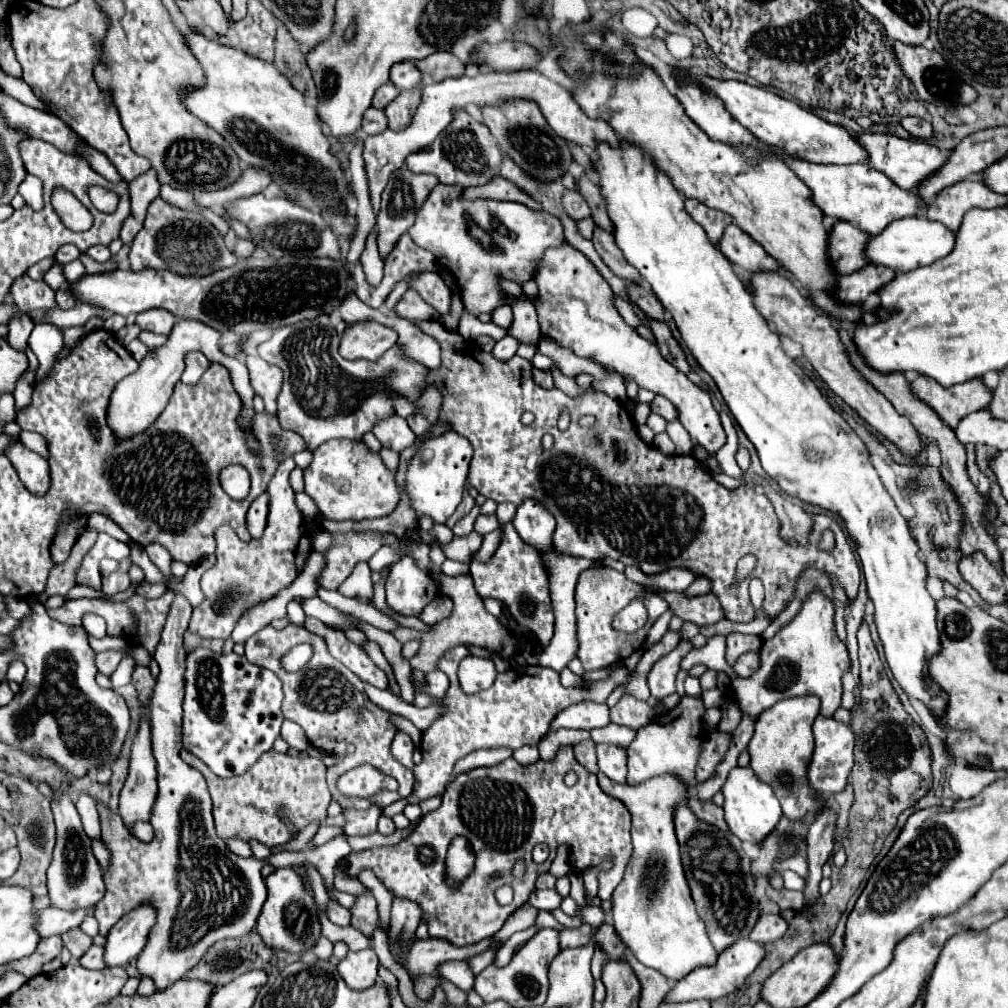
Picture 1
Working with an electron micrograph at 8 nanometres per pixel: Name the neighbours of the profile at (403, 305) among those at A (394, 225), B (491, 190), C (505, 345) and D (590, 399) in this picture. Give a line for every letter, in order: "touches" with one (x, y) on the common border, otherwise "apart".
A: apart
B: apart
C: apart
D: touches (426, 319)

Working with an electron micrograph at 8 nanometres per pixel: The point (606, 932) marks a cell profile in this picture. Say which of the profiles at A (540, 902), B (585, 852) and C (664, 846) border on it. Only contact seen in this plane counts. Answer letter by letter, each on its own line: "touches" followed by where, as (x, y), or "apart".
A: apart
B: apart
C: touches (617, 934)

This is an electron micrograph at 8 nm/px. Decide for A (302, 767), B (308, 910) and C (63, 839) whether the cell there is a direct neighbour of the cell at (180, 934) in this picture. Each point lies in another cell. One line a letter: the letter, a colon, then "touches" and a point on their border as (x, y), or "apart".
A: touches (207, 790)
B: touches (263, 903)
C: touches (104, 892)

